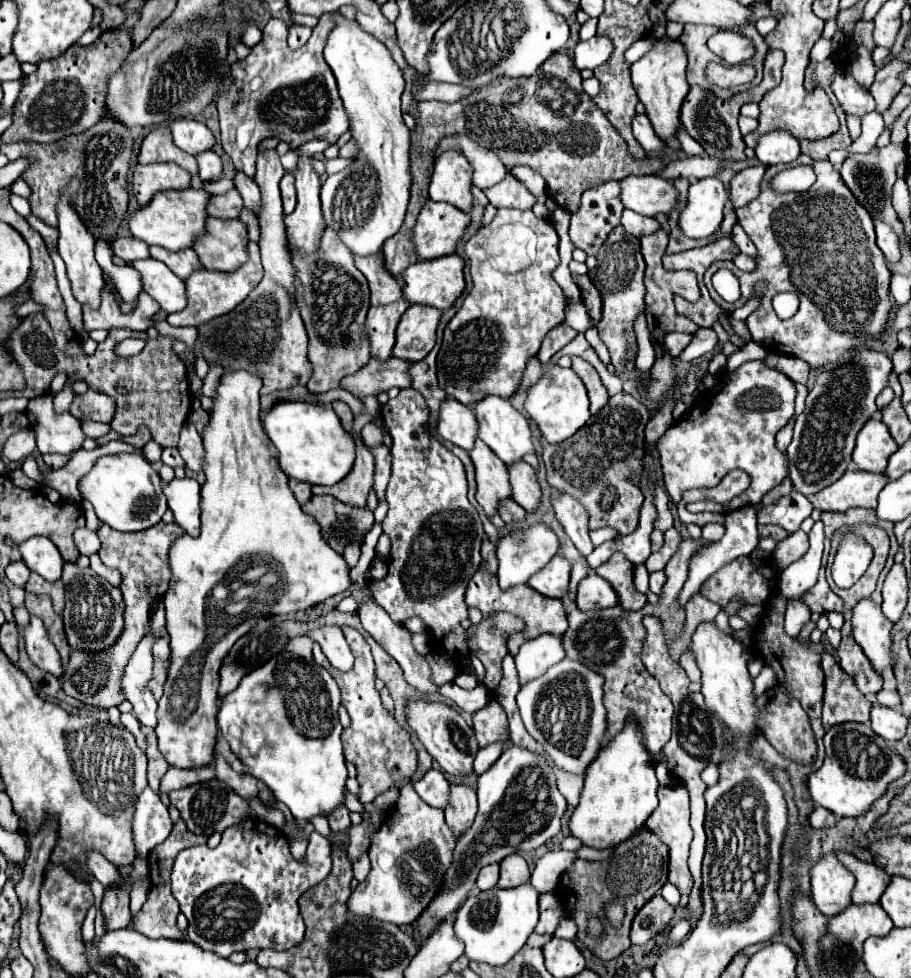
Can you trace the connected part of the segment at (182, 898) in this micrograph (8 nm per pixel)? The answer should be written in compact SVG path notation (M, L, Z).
M252 818L244 826L232 826L222 834L222 842L216 848L194 846L186 848L176 856L172 868L172 896L180 902L182 914L188 918L186 936L204 950L216 952L228 958L232 952L246 952L250 948L272 948L290 950L300 944L304 936L304 922L298 912L298 898L328 878L332 870L332 846L330 842L312 832L312 842L308 844L306 858L300 862L290 854L284 832Z

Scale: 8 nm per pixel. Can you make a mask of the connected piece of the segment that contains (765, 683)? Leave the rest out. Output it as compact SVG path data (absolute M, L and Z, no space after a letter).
M764 666L762 672L754 678L754 694L760 696L760 694L764 694L766 690L770 690L774 686L776 686L776 674L770 666Z

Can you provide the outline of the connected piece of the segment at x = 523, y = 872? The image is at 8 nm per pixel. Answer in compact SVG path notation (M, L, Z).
M510 854L508 858L504 858L504 862L500 862L500 882L498 882L500 888L520 886L528 882L528 878L530 878L530 868L520 854Z

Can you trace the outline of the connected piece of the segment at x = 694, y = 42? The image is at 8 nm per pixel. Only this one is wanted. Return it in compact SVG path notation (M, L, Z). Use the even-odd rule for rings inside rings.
M684 26L680 42L686 46L686 54L688 54L686 74L688 74L690 86L694 86L694 84L702 86L704 84L704 68L708 62L722 62L706 46L706 40L716 30L718 30L716 26Z

